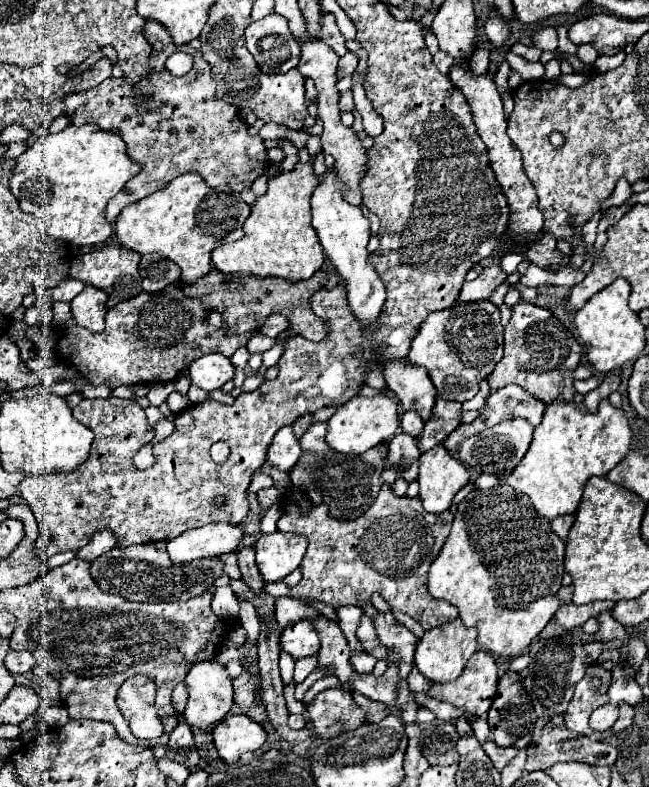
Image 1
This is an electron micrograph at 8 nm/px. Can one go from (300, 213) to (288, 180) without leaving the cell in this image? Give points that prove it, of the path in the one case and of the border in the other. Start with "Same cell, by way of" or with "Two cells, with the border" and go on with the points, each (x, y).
Same cell, by way of (285, 197)

